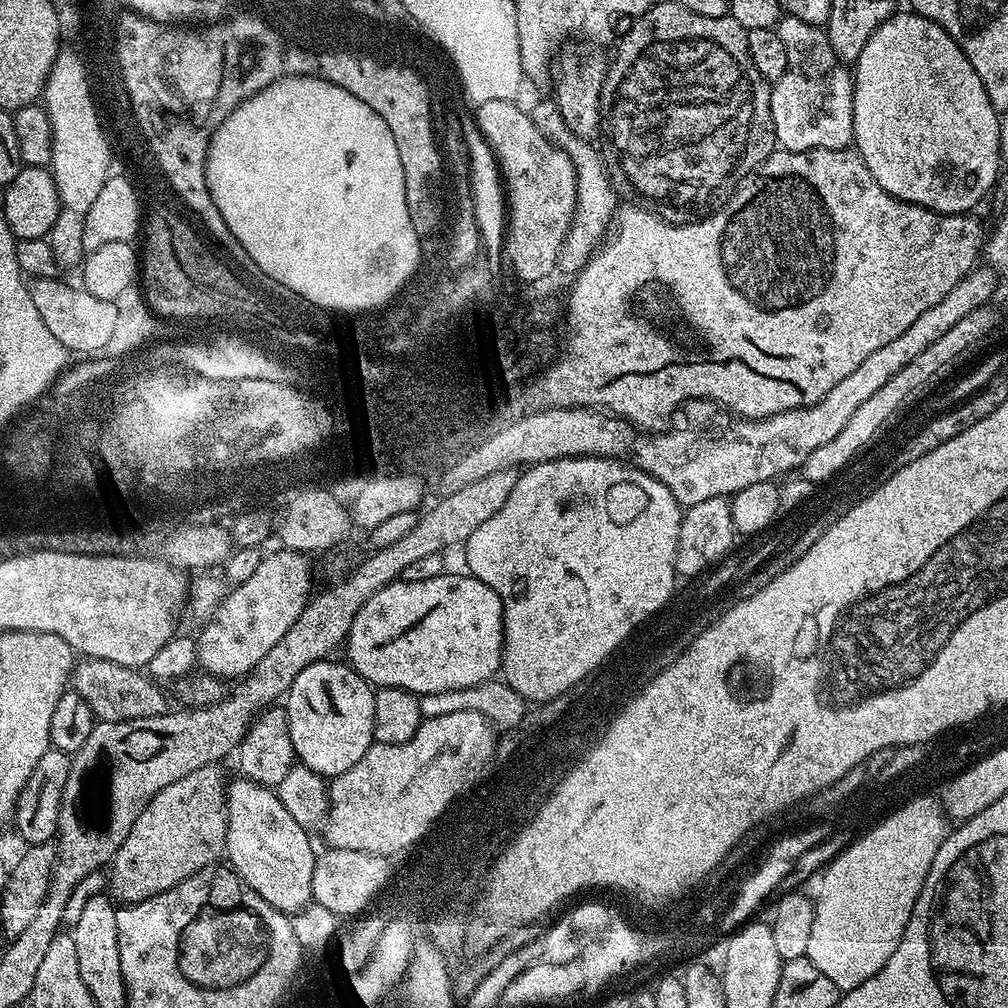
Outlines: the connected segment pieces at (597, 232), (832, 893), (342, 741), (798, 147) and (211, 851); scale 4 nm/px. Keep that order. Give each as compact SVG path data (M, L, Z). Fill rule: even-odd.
M560 126L550 132L550 136L553 141L562 141L564 153L571 158L576 171L576 209L564 239L564 248L560 252L558 265L561 273L564 271L575 274L583 270L586 262L601 243L602 237L609 231L618 206L618 193L613 188L612 181L608 179L605 157L601 153L599 156L591 148L593 145L589 141L581 140L580 137L571 134L566 135L565 129ZM563 136L566 137L565 140L562 139Z
M916 803L907 811L900 812L895 819L888 820L879 831L872 832L867 839L861 840L860 844L853 848L850 844L843 852L837 854L827 867L823 869L820 880L820 897L815 897L815 912L813 914L813 925L810 929L810 942L807 943L805 956L810 962L814 962L814 966L818 966L818 970L822 970L822 974L826 974L826 978L830 978L830 982L834 982L834 986L838 986L841 993L846 993L851 988L862 986L862 982L866 982L866 978L874 978L874 974L878 974L878 970L882 970L882 966L886 966L886 962L890 962L890 954L894 954L894 950L898 950L898 942L902 942L902 934L906 930L906 926L910 922L910 914L914 910L916 900L920 897L922 886L928 877L930 866L934 862L934 854L938 854L938 850L942 846L942 842L947 838L950 831L949 826L942 826L940 816L937 815L933 808L929 808L929 803Z
M329 658L306 666L306 670L302 670L298 678L294 678L286 697L290 742L294 742L297 761L325 778L341 776L343 772L350 770L350 766L354 766L354 762L363 758L366 750L374 743L376 694L373 685L363 680L347 663L335 664L334 661L335 659Z
M784 14L775 30L788 47L788 72L770 88L777 145L785 152L849 147L854 130L854 76L849 65L834 54L827 31L821 26L810 26L802 18Z
M207 764L154 794L110 862L113 901L126 905L154 898L198 874L198 870L213 867L219 861L216 859L225 855L228 797L222 769L220 764Z

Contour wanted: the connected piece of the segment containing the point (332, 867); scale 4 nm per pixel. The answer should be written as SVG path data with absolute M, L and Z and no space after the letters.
M328 848L316 858L312 879L312 900L326 906L338 918L356 916L367 909L385 891L388 883L388 862L383 856L358 850Z

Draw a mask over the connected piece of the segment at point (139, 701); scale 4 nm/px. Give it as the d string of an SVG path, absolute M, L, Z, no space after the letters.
M91 658L81 659L75 665L70 684L75 692L82 698L86 698L92 715L97 721L122 722L134 718L162 716L170 708L163 690L160 689L163 687L157 681L143 671L127 668L118 662Z

